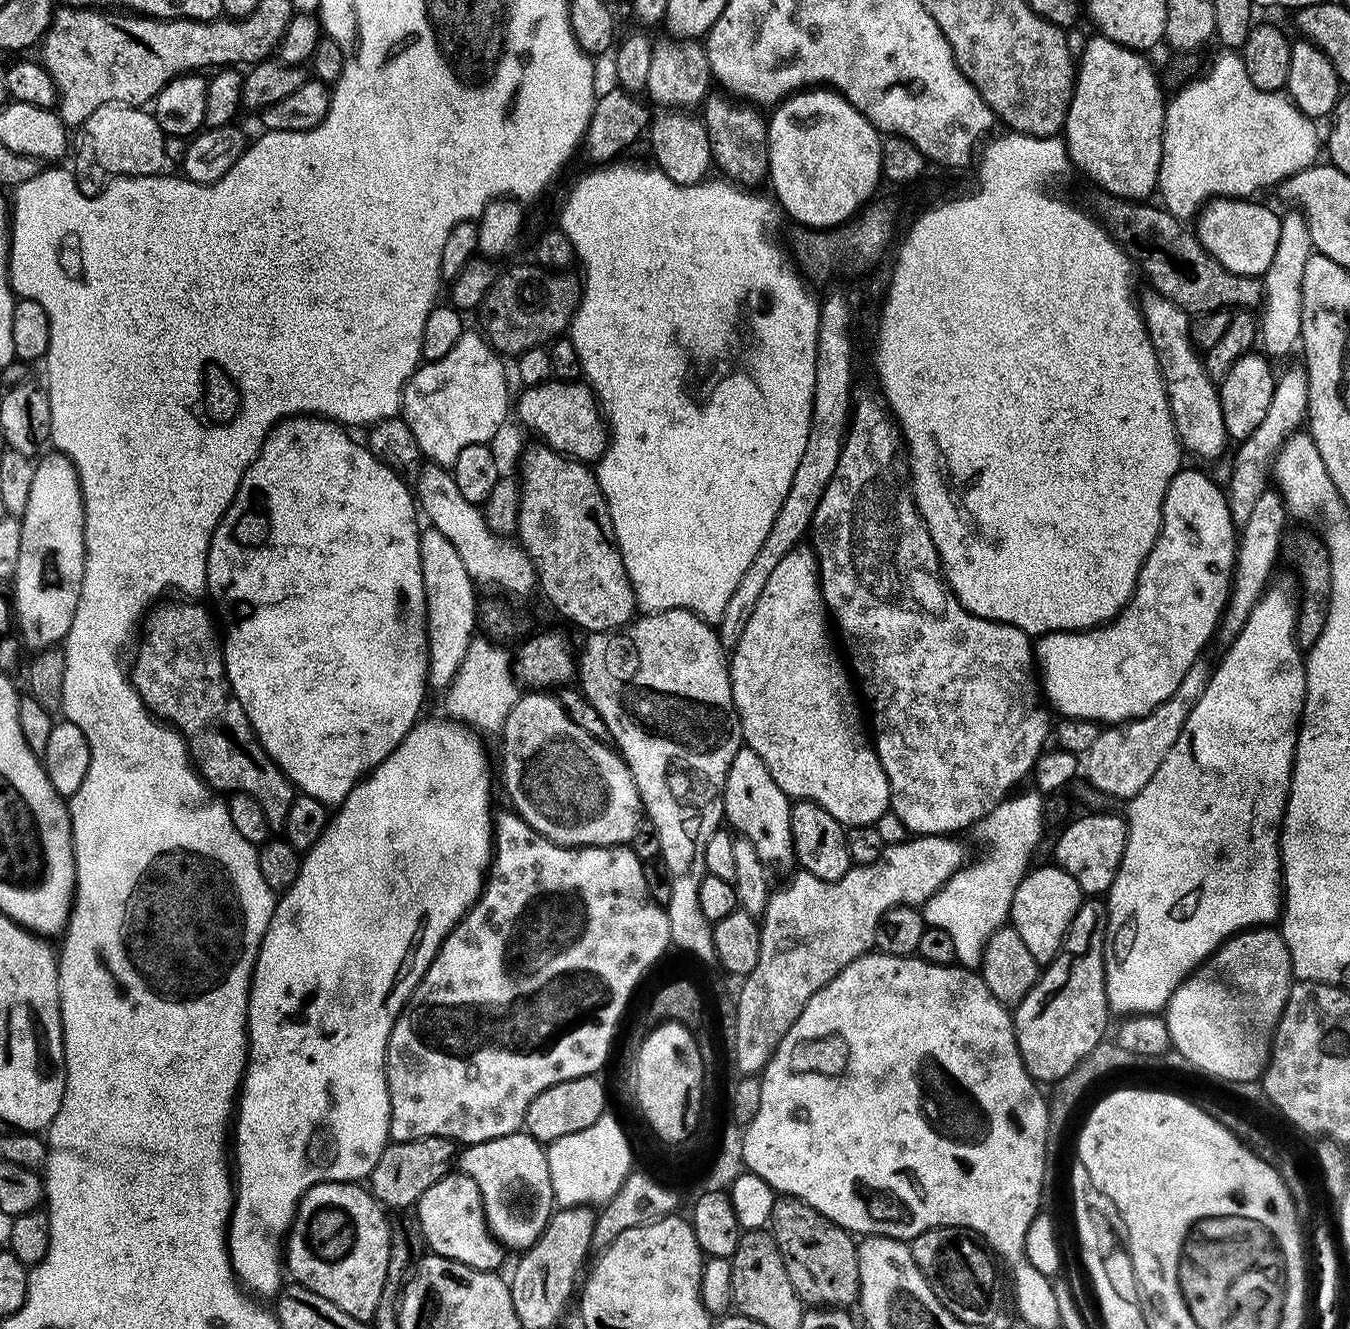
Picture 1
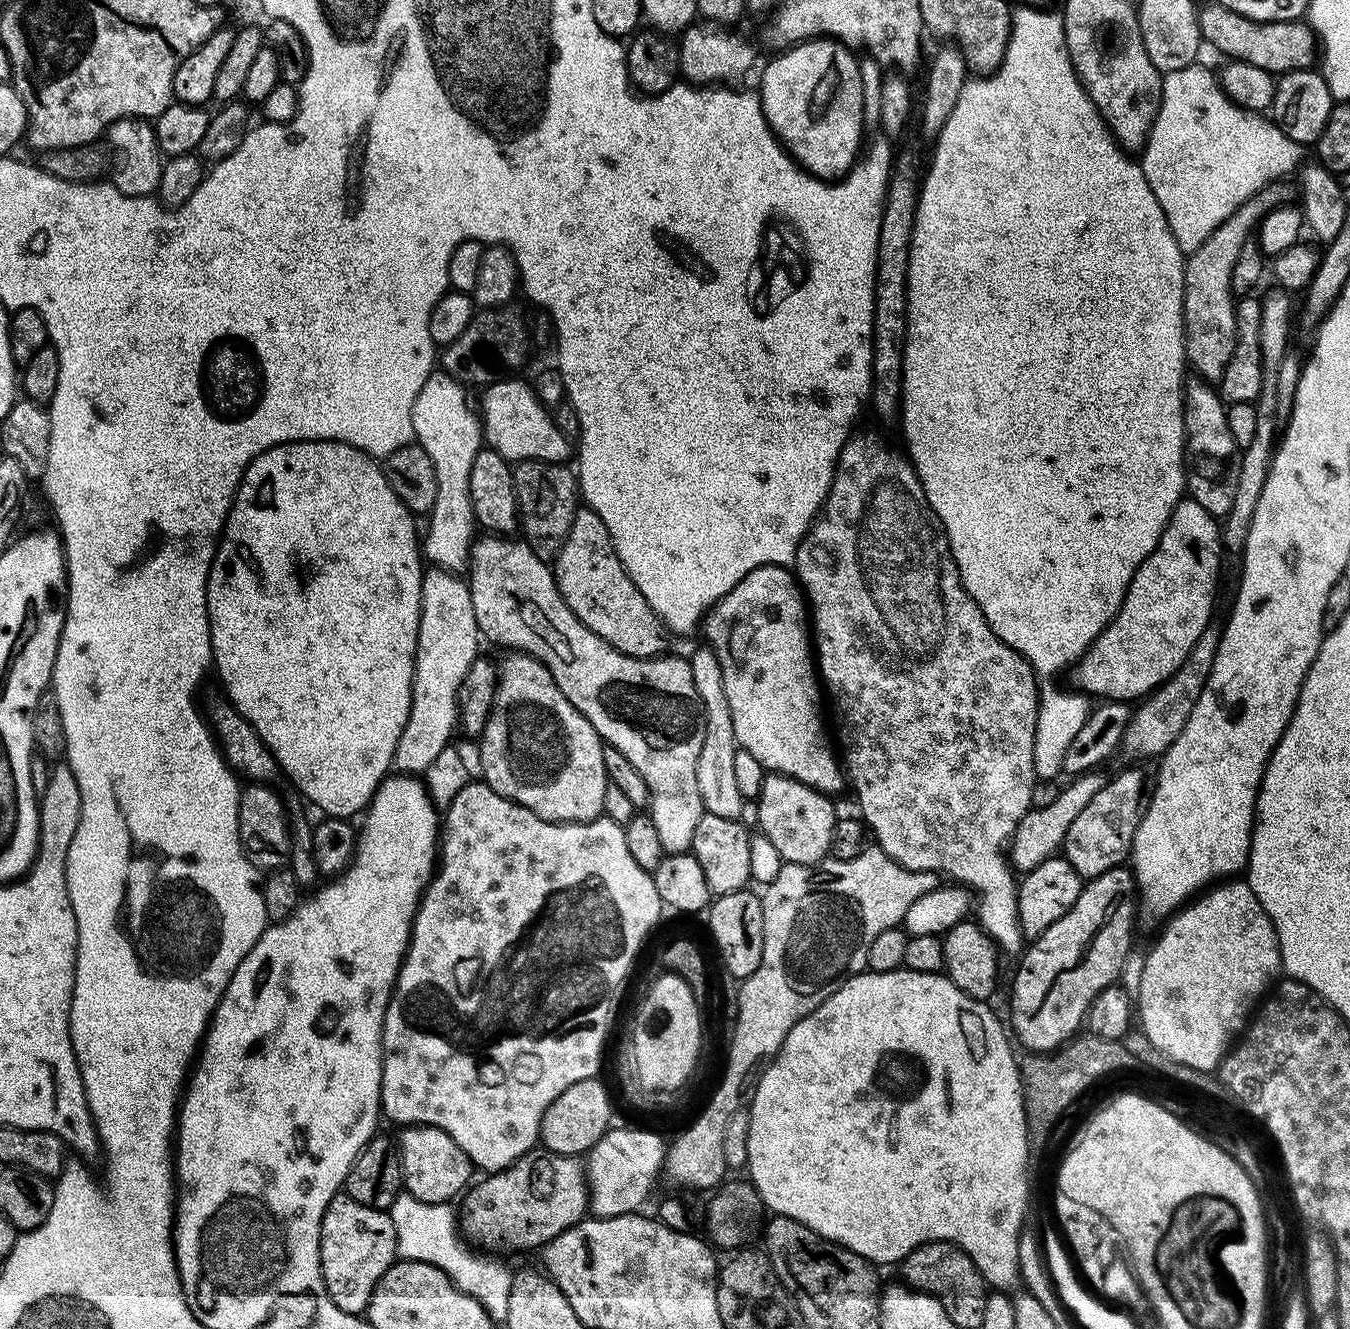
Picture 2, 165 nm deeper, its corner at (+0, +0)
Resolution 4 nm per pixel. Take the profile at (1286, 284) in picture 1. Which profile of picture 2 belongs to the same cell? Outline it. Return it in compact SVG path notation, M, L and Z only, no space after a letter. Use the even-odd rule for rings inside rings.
M1275 290L1262 296L1260 300L1260 353L1264 363L1264 381L1260 397L1254 402L1258 413L1258 422L1254 429L1254 442L1246 446L1240 453L1240 469L1238 470L1238 490L1234 490L1234 506L1228 516L1222 520L1222 544L1236 554L1243 553L1244 543L1250 530L1250 522L1254 518L1254 510L1258 506L1258 498L1262 494L1262 486L1266 486L1268 468L1272 464L1272 453L1278 443L1278 429L1275 420L1275 407L1278 401L1276 387L1278 386L1277 374L1284 357L1289 355L1288 334L1294 326L1294 308L1287 291Z

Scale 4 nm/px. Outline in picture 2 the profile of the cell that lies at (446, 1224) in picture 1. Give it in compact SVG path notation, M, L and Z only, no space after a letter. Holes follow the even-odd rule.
M543 1146L530 1149L509 1168L503 1168L501 1172L494 1172L480 1179L484 1180L478 1181L465 1194L464 1205L458 1208L458 1224L463 1235L473 1245L484 1250L536 1247L539 1249L556 1236L563 1236L564 1231L582 1220L589 1209L587 1175L581 1161L575 1157L554 1154Z

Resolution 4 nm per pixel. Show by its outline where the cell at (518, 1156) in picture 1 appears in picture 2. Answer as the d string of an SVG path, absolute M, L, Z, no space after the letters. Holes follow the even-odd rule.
M408 1126L403 1129L404 1132L401 1136L398 1136L398 1147L400 1150L400 1158L402 1161L402 1188L405 1193L409 1192L410 1195L413 1196L414 1199L417 1200L417 1205L420 1206L440 1206L443 1200L448 1200L452 1196L452 1172L456 1176L468 1176L471 1172L474 1172L474 1165L471 1160L468 1159L468 1156L462 1149L458 1146L458 1142L454 1142L454 1138L450 1138L450 1134L446 1134L442 1130L438 1130L437 1128L426 1128L423 1126Z

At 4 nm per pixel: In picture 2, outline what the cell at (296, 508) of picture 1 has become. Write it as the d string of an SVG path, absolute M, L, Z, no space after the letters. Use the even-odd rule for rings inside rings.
M295 440L292 444L279 444L270 450L266 450L258 458L250 461L244 470L244 476L240 479L240 484L236 487L236 497L232 500L232 509L228 511L228 520L224 524L224 531L219 537L216 545L216 556L212 559L212 569L208 575L208 625L212 627L212 658L214 661L214 672L220 675L220 680L224 683L227 699L240 712L245 720L252 723L252 728L262 738L262 742L274 754L274 758L280 764L281 773L285 777L289 776L291 787L300 793L301 797L309 805L317 804L321 808L321 813L328 816L339 816L341 818L352 818L357 814L363 813L372 802L372 795L376 789L389 775L393 767L395 758L395 747L398 746L398 738L401 737L403 727L410 714L411 708L411 686L412 675L414 674L415 648L418 642L418 630L420 629L420 591L424 581L422 565L422 548L418 543L418 532L416 536L416 524L413 513L408 511L407 506L394 494L390 482L386 482L384 469L368 453L355 448L349 444L343 444L340 440Z

